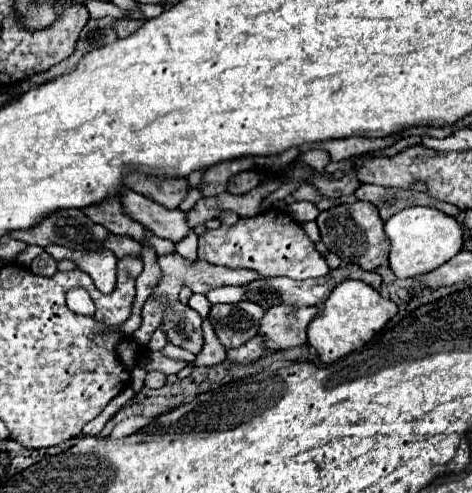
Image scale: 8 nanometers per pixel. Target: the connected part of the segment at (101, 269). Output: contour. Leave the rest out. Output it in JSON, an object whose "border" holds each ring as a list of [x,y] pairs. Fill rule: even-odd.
{"border":[[[50,246],[50,255],[59,262],[61,260],[73,260],[83,272],[87,272],[95,286],[101,292],[111,292],[115,288],[115,264],[117,258],[113,252],[107,248],[103,252],[81,252],[81,250],[71,250],[65,246]]]}

